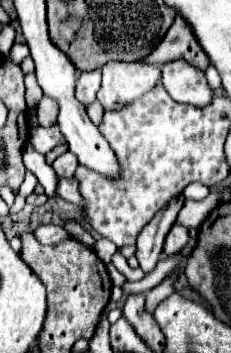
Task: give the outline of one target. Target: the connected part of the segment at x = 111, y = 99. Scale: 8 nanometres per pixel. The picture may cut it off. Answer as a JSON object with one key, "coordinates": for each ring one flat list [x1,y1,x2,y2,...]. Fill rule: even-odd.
{"coordinates":[[108,62,102,72,98,102,106,110,120,110,144,96,160,82,160,66,146,62]]}

